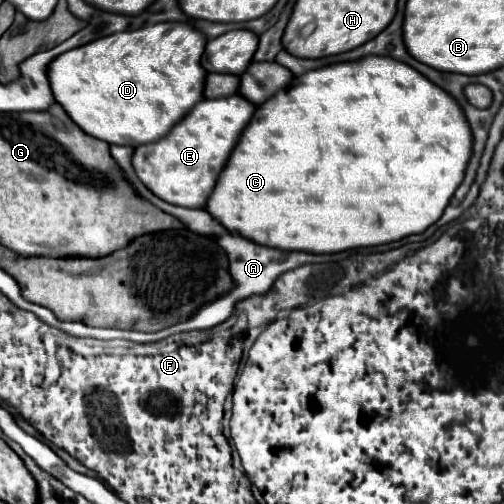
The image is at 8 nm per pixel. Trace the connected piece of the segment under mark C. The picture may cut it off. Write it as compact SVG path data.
M367 55L357 61L331 63L307 71L305 75L295 77L293 83L285 87L285 91L279 91L277 95L273 95L273 99L261 103L253 119L241 133L241 139L233 149L233 155L229 157L229 163L221 173L221 179L217 181L217 191L213 191L213 199L209 199L205 209L211 215L217 215L217 219L221 219L227 229L241 231L241 235L249 235L249 239L257 239L257 243L269 243L269 247L281 247L285 251L337 253L355 247L383 245L413 233L423 233L443 215L445 207L449 205L449 199L453 197L453 193L457 191L457 187L465 177L465 169L469 165L471 155L473 155L473 135L469 121L465 119L461 105L449 93L445 93L439 85L431 83L425 75L421 75L407 63L389 59L387 55Z

